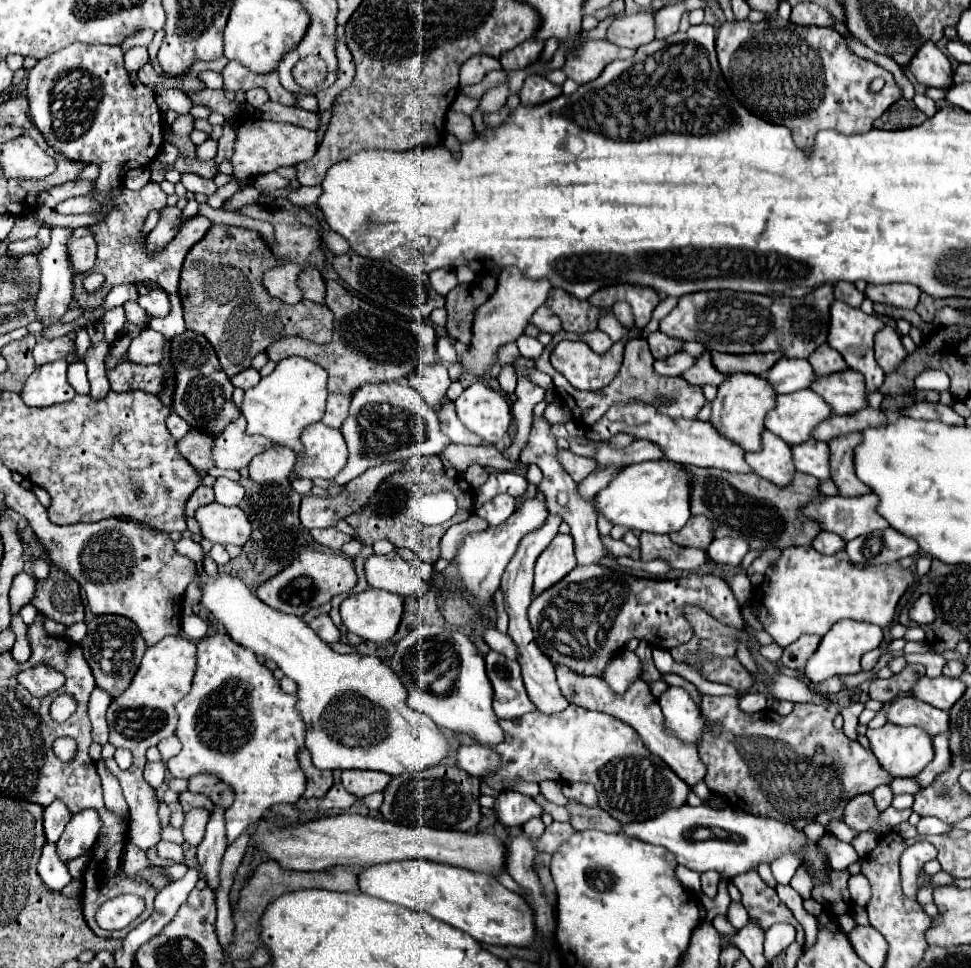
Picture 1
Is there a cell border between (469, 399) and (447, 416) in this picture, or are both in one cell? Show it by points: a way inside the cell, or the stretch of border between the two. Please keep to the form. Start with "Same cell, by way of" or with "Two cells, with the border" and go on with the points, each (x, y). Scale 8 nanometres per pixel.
Two cells, with the border (454, 403), (460, 422), (468, 430), (477, 434), (483, 440), (483, 445)

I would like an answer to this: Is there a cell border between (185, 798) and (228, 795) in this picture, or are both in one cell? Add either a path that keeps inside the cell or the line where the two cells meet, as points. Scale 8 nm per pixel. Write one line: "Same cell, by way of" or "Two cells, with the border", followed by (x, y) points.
Two cells, with the border (188, 791), (206, 795), (208, 796), (208, 798), (210, 798), (210, 800), (212, 800), (213, 803)

